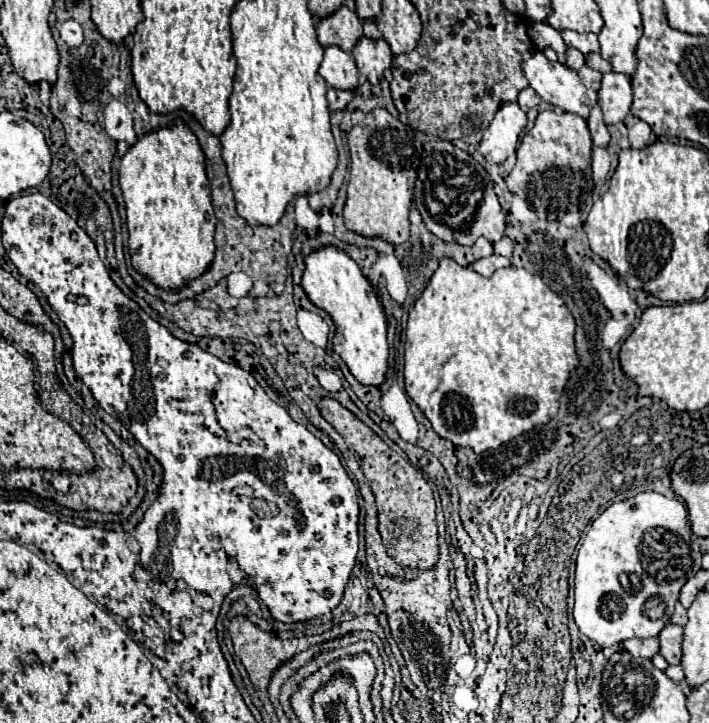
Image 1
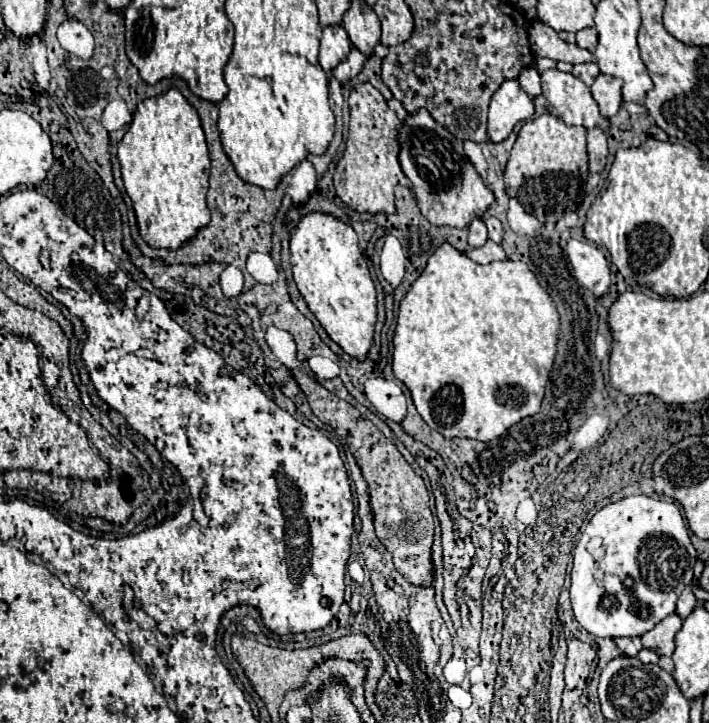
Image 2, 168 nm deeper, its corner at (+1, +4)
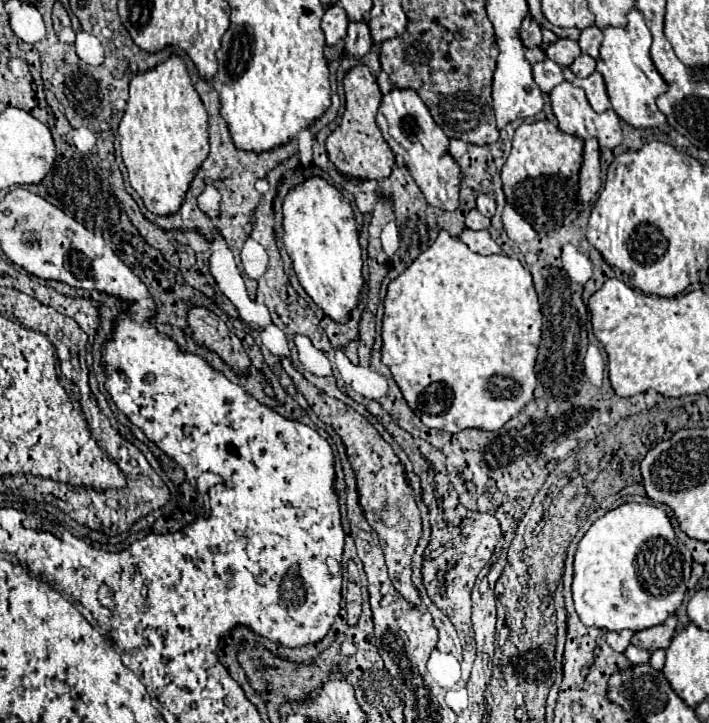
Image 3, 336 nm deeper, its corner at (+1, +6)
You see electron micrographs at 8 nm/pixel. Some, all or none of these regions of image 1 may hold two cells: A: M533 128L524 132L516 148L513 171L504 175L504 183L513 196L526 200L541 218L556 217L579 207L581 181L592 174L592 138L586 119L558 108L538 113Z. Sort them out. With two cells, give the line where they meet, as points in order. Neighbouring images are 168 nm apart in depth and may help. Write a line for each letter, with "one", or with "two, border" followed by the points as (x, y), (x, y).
A: one

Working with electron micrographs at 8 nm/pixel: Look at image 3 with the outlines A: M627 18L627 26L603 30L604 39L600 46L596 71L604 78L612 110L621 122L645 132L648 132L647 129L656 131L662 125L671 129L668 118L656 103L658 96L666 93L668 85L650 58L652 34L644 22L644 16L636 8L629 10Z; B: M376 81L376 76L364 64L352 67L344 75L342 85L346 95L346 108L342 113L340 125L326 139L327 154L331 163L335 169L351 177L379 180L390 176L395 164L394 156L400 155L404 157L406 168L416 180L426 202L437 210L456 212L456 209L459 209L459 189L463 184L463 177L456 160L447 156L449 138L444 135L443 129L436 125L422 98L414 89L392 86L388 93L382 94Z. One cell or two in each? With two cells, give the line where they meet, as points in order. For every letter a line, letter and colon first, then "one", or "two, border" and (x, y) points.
A: one
B: two, border (383, 94), (379, 99), (375, 112), (375, 122), (383, 139), (395, 154)

